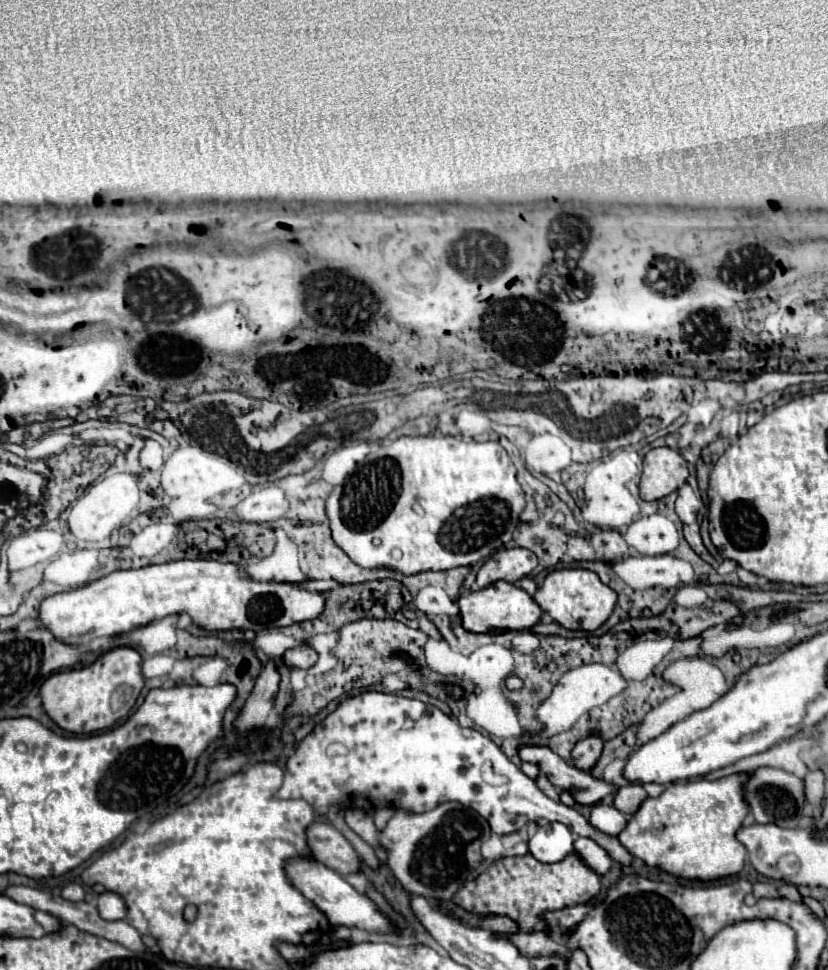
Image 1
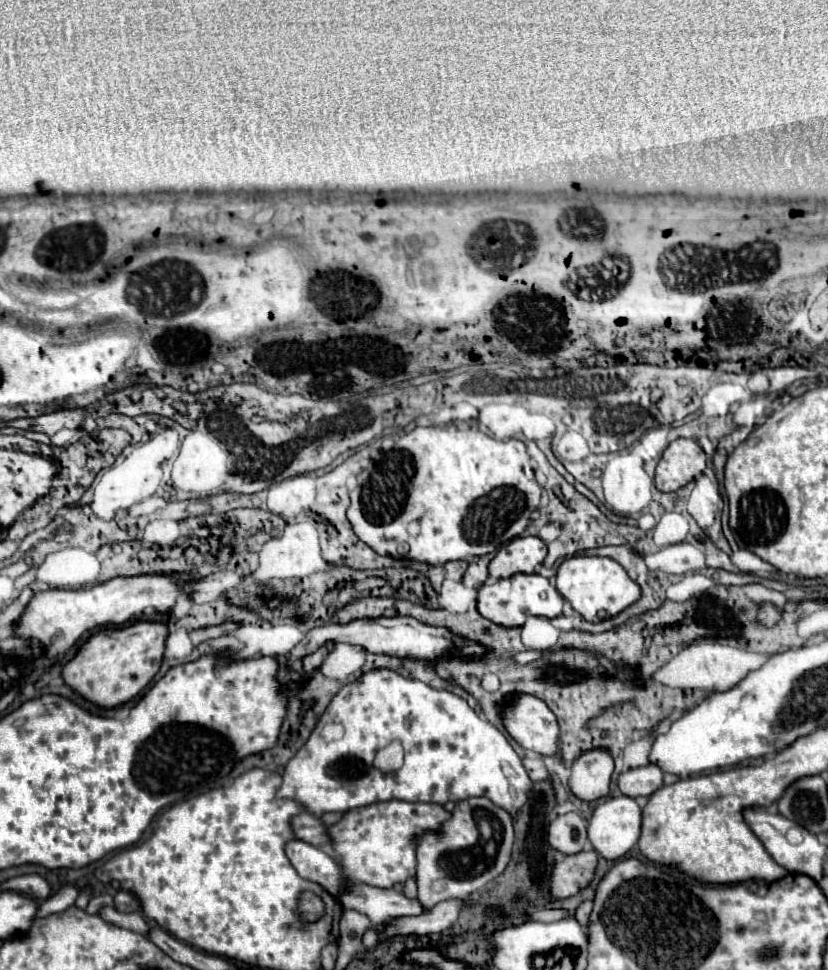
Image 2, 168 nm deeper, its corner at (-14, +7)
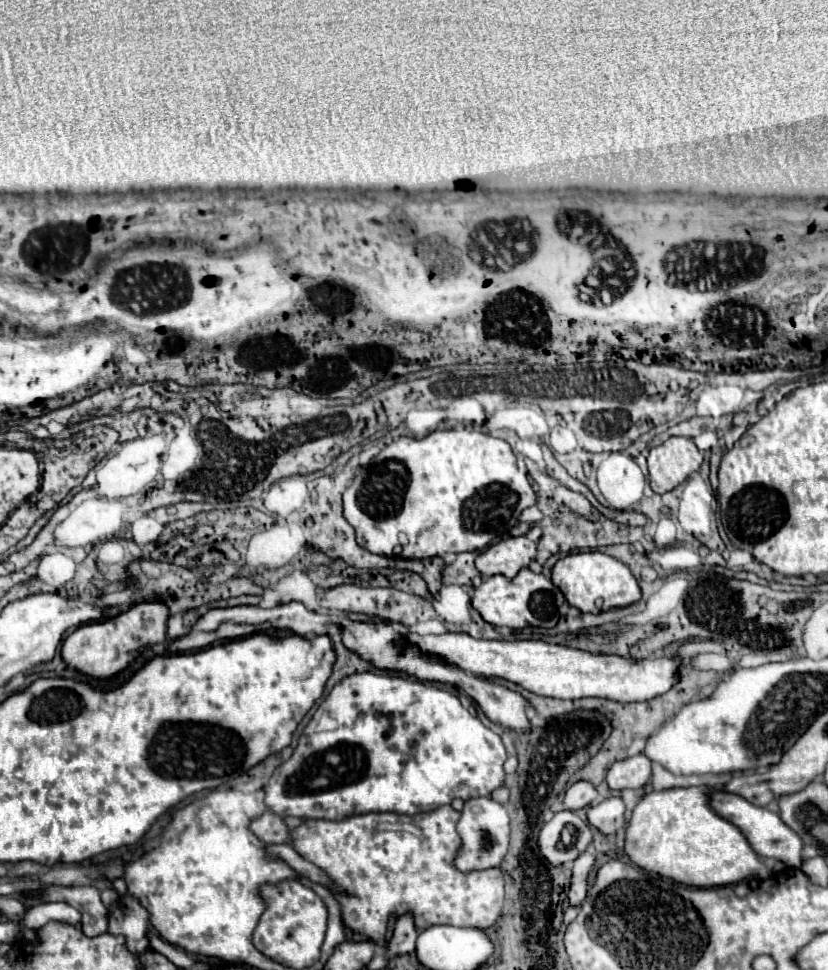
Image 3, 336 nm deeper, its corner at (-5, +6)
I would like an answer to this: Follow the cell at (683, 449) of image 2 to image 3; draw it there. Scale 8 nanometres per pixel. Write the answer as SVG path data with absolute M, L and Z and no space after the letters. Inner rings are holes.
M668 438L648 454L650 486L654 492L664 494L682 484L692 472L698 472L700 464L702 452L692 438Z

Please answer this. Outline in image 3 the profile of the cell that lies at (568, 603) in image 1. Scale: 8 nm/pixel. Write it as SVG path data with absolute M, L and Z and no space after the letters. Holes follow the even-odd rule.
M598 550L594 552L580 552L570 554L562 560L558 560L552 568L552 582L558 586L568 600L570 606L578 608L580 612L600 614L604 610L612 608L624 608L640 600L640 586L628 566L614 560L612 556L606 556Z

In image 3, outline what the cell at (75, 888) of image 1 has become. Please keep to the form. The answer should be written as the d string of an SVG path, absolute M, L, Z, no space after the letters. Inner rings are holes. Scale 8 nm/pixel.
M42 902L42 904L32 906L24 914L24 924L32 930L38 930L40 926L44 926L46 922L52 922L52 920L76 924L80 920L80 914L76 908L72 908L66 902L46 902L46 904Z

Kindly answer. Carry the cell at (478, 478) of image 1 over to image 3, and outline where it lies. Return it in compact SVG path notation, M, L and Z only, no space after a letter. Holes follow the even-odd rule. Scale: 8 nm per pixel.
M462 428L462 430L436 430L424 438L402 436L394 442L390 442L388 446L384 446L378 452L378 456L354 476L354 482L344 492L344 518L356 530L356 542L364 550L370 550L374 554L382 554L382 556L392 556L392 548L396 544L402 544L402 548L404 548L402 558L432 558L432 556L444 556L446 552L456 552L456 554L458 552L474 552L474 550L482 550L482 548L490 546L496 536L504 538L516 526L520 512L532 504L536 504L536 494L528 482L526 472L516 466L516 456L514 456L510 444L506 440L492 438L487 433Z

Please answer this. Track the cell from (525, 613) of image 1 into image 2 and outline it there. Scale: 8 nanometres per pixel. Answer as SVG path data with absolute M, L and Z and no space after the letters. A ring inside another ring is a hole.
M515 573L509 579L499 579L495 583L485 583L483 587L479 587L479 597L477 597L477 609L479 613L489 619L495 621L497 625L503 627L521 627L527 617L531 615L539 615L539 617L559 617L561 609L563 609L563 597L561 593L549 583L549 579L537 575L537 573Z

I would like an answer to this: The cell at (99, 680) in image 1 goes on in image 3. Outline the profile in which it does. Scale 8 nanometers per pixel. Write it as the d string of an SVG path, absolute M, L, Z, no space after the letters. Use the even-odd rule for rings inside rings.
M160 602L138 604L116 618L84 624L78 630L74 630L62 644L62 660L66 662L68 668L86 674L94 680L116 678L136 660L136 656L144 648L162 644L166 640L166 622L168 622L166 604Z

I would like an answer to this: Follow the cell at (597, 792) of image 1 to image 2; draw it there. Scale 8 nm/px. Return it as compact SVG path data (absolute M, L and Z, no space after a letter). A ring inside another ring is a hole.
M507 697L499 703L501 721L507 733L523 747L541 755L553 755L559 739L557 719L539 697Z

